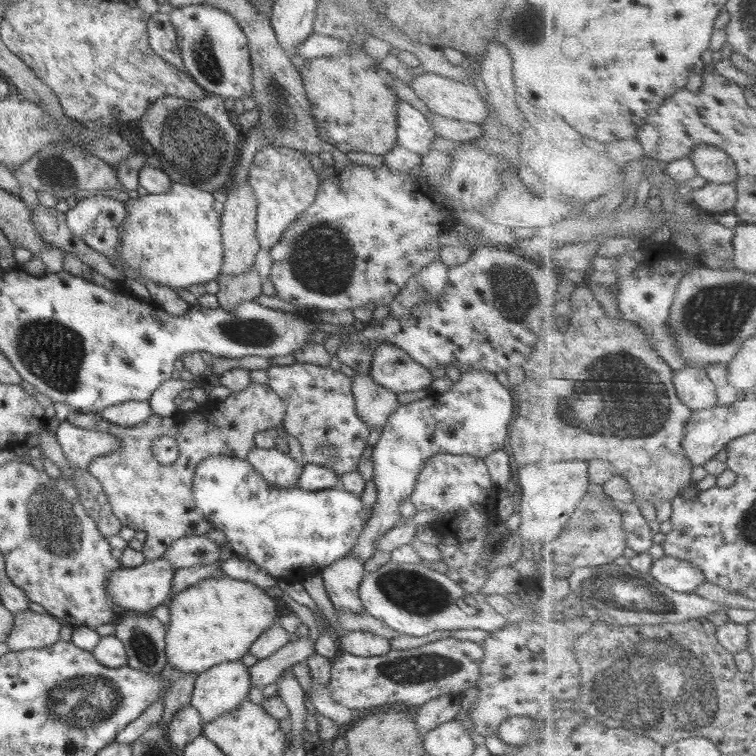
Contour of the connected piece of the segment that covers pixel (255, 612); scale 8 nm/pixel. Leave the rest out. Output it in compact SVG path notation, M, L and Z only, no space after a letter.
M224 573L205 578L194 586L181 590L170 598L167 603L170 613L170 624L166 629L165 654L167 663L172 664L178 673L194 673L199 675L205 670L222 662L241 660L248 652L252 643L274 624L278 616L278 608L274 597L265 593L263 588L248 581L236 580Z

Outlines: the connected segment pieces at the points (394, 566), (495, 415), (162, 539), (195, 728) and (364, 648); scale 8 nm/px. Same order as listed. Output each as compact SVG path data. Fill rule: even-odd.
M389 561L378 567L374 572L368 572L359 586L359 597L363 607L378 620L393 628L400 635L426 636L435 630L486 630L489 633L500 630L510 624L505 613L489 604L480 594L466 592L457 585L446 573L432 570L420 563L400 563Z
M466 370L460 380L444 394L427 396L410 404L402 404L382 428L382 436L373 446L371 460L377 501L362 534L351 548L363 563L376 552L376 541L402 520L400 504L414 490L420 470L428 458L436 454L467 455L484 459L501 450L507 443L508 430L517 405L516 394L498 382L497 376L486 370Z
M251 383L245 390L232 392L223 402L207 401L206 404L198 405L198 409L194 413L176 412L175 415L170 417L162 417L154 413L146 422L136 426L127 427L112 424L112 422L100 417L100 413L84 414L76 411L69 412L67 422L83 430L109 433L120 441L118 450L92 459L86 469L101 482L112 514L120 520L120 523L123 526L133 528L135 531L142 530L142 532L146 532L146 541L144 541L142 554L144 554L146 561L151 561L160 559L172 542L178 540L178 538L202 536L210 528L214 530L213 525L210 525L208 520L204 519L204 515L198 510L198 506L193 499L192 481L195 468L199 465L199 462L218 455L246 460L248 452L252 448L256 448L254 438L258 433L277 426L282 427L285 409L286 404L276 397L268 384ZM160 436L170 436L176 440L178 451L180 451L180 456L178 456L176 462L163 465L153 459L152 454L149 452L150 442Z
M192 704L183 706L166 724L165 736L173 748L180 752L189 742L202 735L203 722Z
M348 631L345 635L336 636L339 649L355 654L356 657L378 657L386 654L390 650L390 639L377 635L373 632L366 631Z

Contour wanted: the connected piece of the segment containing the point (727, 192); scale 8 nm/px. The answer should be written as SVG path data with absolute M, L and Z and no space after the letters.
M708 182L703 188L694 189L689 199L696 202L706 214L727 213L739 204L739 188L736 185Z

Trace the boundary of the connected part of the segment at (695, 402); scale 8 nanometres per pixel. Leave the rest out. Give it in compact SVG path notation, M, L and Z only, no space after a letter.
M686 367L677 372L675 384L677 385L680 399L684 400L684 403L688 404L694 412L703 409L714 409L720 405L719 387L713 382L708 369Z

